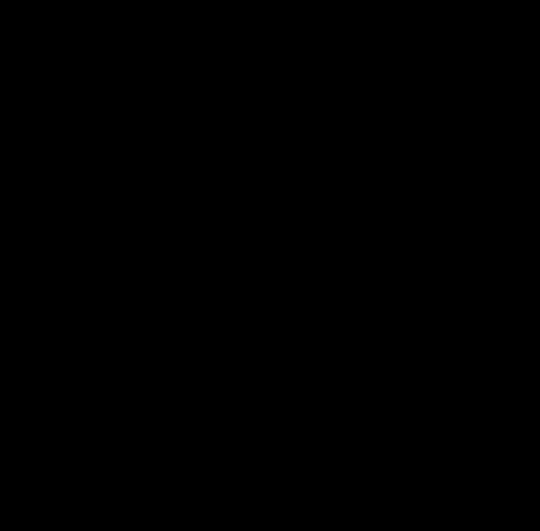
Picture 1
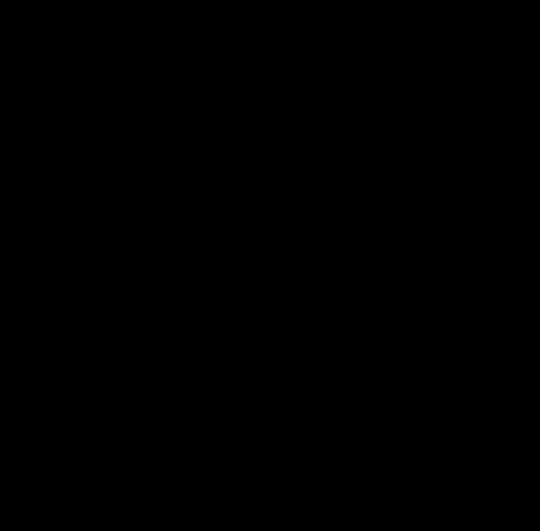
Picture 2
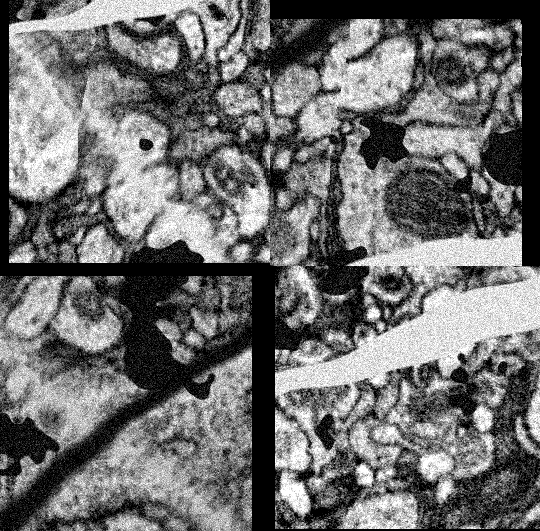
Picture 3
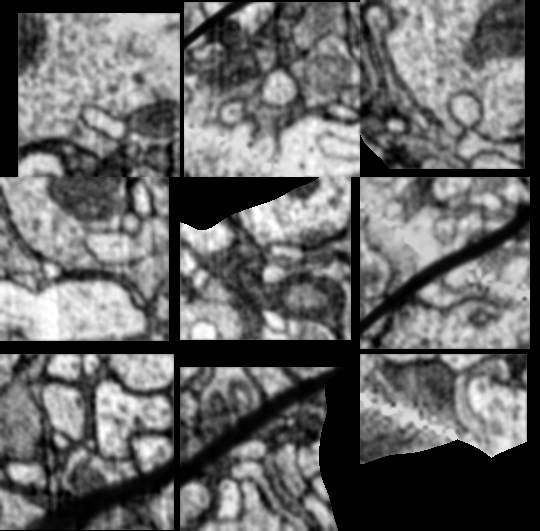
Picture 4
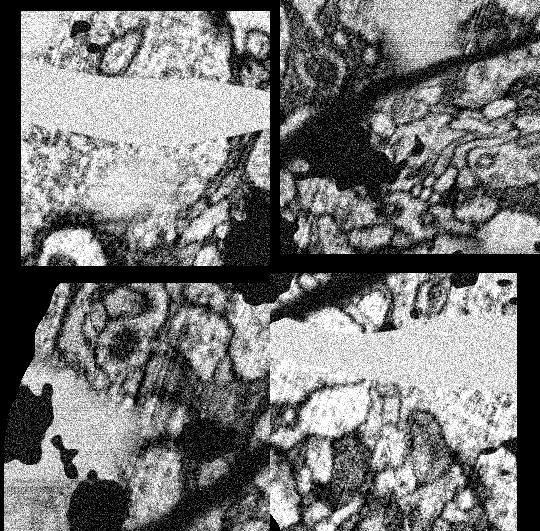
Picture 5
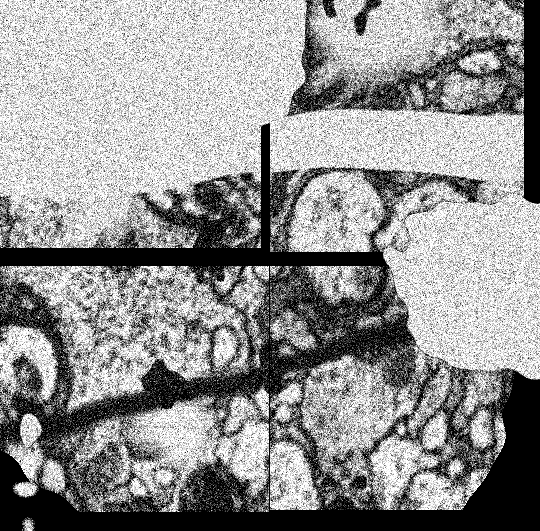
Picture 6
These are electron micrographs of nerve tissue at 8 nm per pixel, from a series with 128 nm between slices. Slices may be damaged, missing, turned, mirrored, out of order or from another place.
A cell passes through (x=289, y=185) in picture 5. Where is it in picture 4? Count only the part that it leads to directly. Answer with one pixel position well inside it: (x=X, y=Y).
(x=278, y=87)

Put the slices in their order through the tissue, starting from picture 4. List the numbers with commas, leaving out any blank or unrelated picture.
4, 3, 5, 6

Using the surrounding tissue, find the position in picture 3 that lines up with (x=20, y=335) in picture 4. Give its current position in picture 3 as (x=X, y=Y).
(x=281, y=111)

